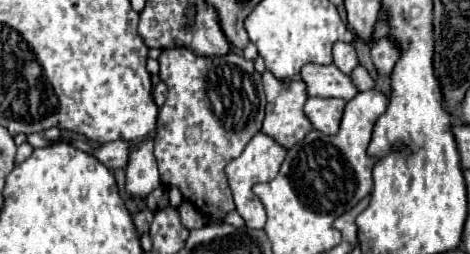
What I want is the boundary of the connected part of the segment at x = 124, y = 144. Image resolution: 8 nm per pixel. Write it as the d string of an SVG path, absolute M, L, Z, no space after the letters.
M115 140L115 142L107 142L107 144L101 144L93 156L105 164L109 170L115 170L115 168L125 168L127 162L129 162L129 142L127 140Z

